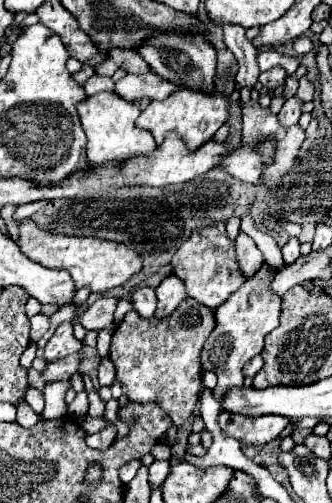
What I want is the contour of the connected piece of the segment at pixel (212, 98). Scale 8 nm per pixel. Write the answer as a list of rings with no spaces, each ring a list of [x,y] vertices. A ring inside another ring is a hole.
[[[178,90],[172,96],[168,96],[166,100],[152,100],[150,106],[138,116],[136,126],[146,128],[156,144],[162,144],[164,134],[166,132],[180,132],[180,136],[184,136],[184,140],[188,142],[188,148],[196,150],[200,148],[200,144],[208,142],[216,130],[228,120],[228,110],[232,104],[236,104],[240,100],[239,90],[234,90],[230,96],[220,94],[218,90],[214,92],[200,92],[200,90]]]

